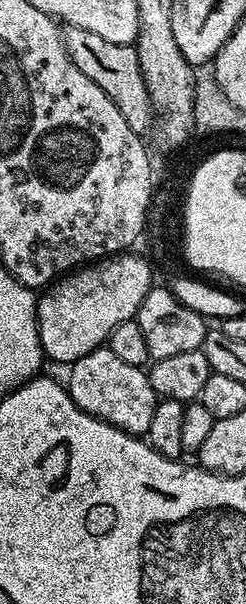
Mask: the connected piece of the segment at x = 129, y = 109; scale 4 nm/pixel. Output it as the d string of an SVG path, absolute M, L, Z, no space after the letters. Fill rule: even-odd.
M67 26L62 36L73 64L77 64L77 68L81 68L81 72L85 72L85 76L89 76L89 80L93 80L93 84L97 84L97 88L101 88L101 92L105 92L113 104L117 104L121 116L125 116L125 124L129 124L135 134L146 135L151 118L153 122L153 107L134 45L109 44L109 40L102 36L76 26Z

